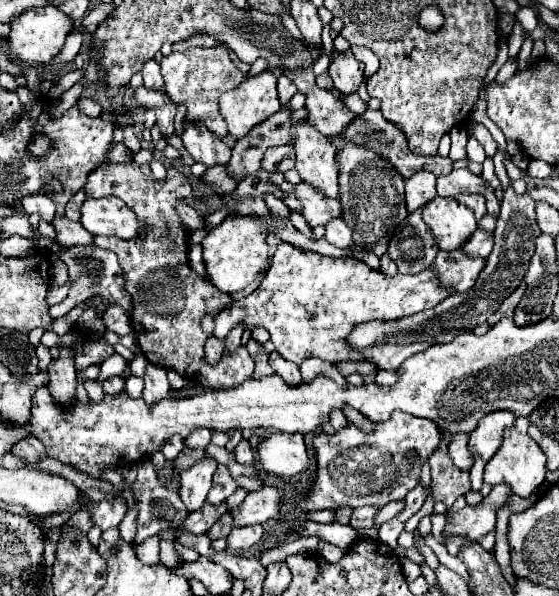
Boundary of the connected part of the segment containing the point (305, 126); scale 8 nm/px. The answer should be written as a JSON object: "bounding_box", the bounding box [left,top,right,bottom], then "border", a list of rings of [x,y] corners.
{"bounding_box":[293,119,337,197],"border":[[[301,119],[295,125],[293,149],[297,155],[295,169],[301,179],[321,189],[327,197],[337,197],[337,167],[335,167],[335,147],[329,137],[321,135],[309,119]]]}

